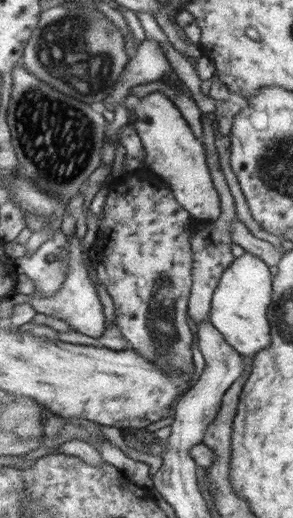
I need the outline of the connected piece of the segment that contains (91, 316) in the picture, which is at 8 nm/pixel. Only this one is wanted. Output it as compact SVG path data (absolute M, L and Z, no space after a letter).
M77 214L66 215L61 224L62 233L71 234L70 253L69 253L69 273L67 274L67 281L64 282L63 288L59 290L54 296L49 298L31 297L28 298L27 303L36 310L37 313L44 313L45 315L60 318L70 324L70 327L80 334L92 336L92 338L100 338L104 328L104 308L96 288L92 285L89 274L82 260L82 251L80 250L79 240L75 235Z

